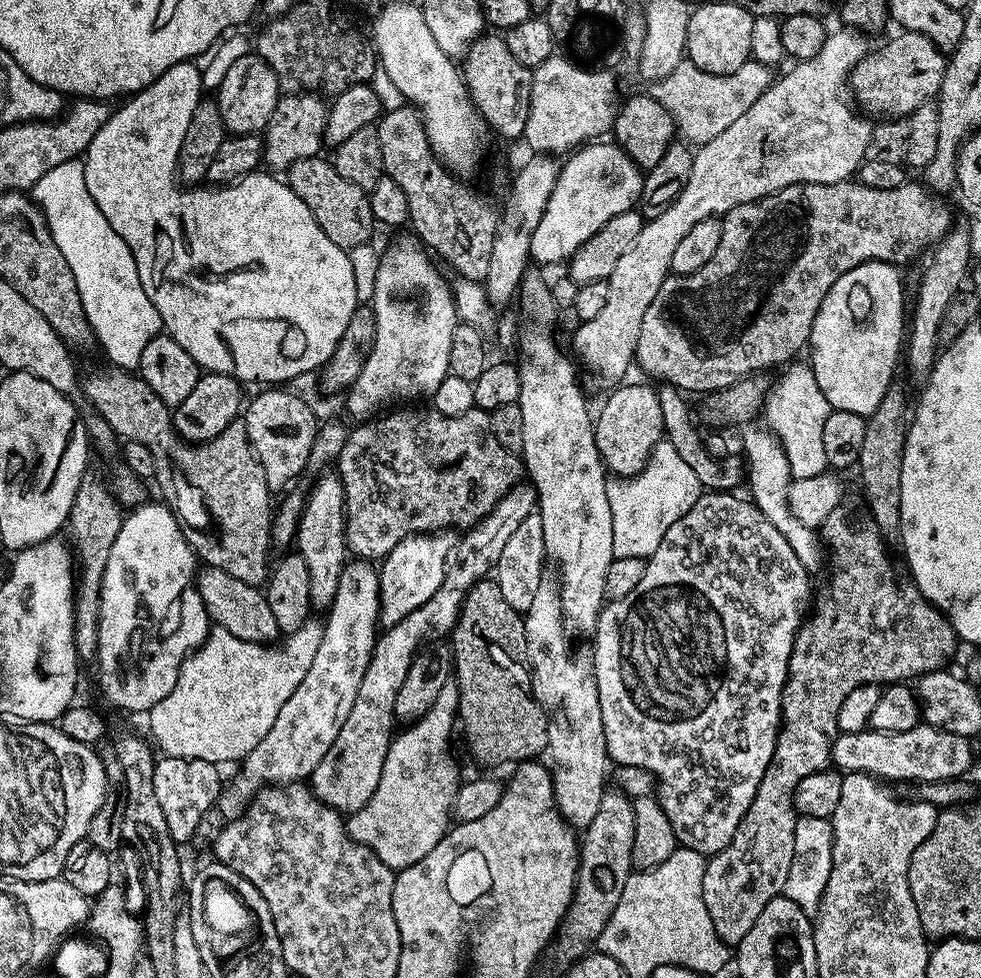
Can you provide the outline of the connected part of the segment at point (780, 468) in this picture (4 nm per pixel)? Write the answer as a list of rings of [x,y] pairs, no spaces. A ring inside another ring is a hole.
[[[748,426],[743,429],[743,432],[745,431],[745,457],[743,456],[743,459],[746,461],[746,484],[747,487],[752,487],[751,499],[756,508],[762,510],[762,514],[766,514],[766,518],[770,518],[770,522],[774,522],[774,526],[778,526],[778,530],[784,535],[786,542],[790,542],[790,550],[794,550],[794,554],[798,554],[798,562],[802,562],[802,566],[806,569],[815,570],[823,560],[825,563],[826,552],[822,547],[822,540],[817,529],[808,528],[802,522],[798,522],[798,518],[794,518],[794,514],[790,510],[788,491],[793,477],[790,462],[787,461],[786,454],[783,452],[783,446],[776,434],[769,431],[767,427],[752,427],[756,426]]]

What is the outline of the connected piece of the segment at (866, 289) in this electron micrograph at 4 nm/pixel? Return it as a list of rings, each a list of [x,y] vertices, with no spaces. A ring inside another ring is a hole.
[[[871,260],[862,266],[854,266],[854,270],[846,270],[846,274],[842,274],[838,278],[838,282],[834,282],[834,286],[830,286],[830,290],[826,294],[826,298],[822,302],[822,306],[818,310],[818,314],[814,318],[814,326],[812,333],[808,339],[810,352],[812,348],[812,357],[810,363],[813,368],[814,376],[822,394],[826,396],[826,402],[832,410],[838,412],[849,412],[850,414],[858,414],[867,418],[870,414],[874,414],[874,410],[878,410],[878,402],[882,402],[882,398],[886,394],[886,390],[893,384],[896,374],[896,363],[902,360],[902,343],[906,338],[906,304],[904,308],[904,284],[900,281],[901,269],[897,265],[887,260]]]

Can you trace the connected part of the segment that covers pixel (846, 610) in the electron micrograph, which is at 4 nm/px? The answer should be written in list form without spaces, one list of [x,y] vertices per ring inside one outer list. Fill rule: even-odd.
[[[847,507],[836,508],[822,526],[822,540],[830,553],[830,564],[836,571],[832,580],[832,604],[836,608],[820,608],[816,616],[803,621],[796,632],[796,641],[788,663],[788,681],[780,703],[780,733],[776,739],[774,758],[758,782],[754,802],[742,818],[734,838],[721,851],[705,863],[702,878],[702,900],[714,922],[716,936],[729,946],[739,946],[742,938],[750,934],[750,926],[758,922],[758,914],[766,910],[766,902],[783,893],[786,874],[790,874],[790,862],[794,862],[794,830],[796,829],[796,807],[794,790],[806,774],[821,772],[829,767],[832,747],[840,732],[839,711],[847,695],[863,684],[887,686],[897,682],[908,682],[928,672],[939,672],[956,652],[958,637],[954,626],[942,612],[917,590],[911,582],[903,584],[896,573],[896,564],[888,553],[885,537],[872,522],[855,524]]]

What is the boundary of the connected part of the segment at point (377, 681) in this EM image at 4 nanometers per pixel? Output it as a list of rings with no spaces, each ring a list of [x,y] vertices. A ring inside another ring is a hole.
[[[521,482],[511,488],[494,506],[494,510],[490,510],[488,516],[481,518],[474,527],[467,529],[459,537],[454,549],[454,562],[449,563],[448,573],[444,575],[442,586],[438,586],[434,598],[414,610],[414,614],[402,618],[402,622],[387,629],[377,639],[370,666],[366,674],[362,674],[362,686],[358,686],[358,694],[355,695],[349,717],[343,723],[338,738],[310,777],[312,793],[323,804],[335,808],[341,814],[351,814],[362,810],[362,806],[370,802],[374,789],[378,787],[378,778],[382,778],[382,762],[386,762],[388,747],[392,744],[392,724],[396,720],[394,698],[398,698],[398,690],[402,690],[402,682],[406,682],[406,670],[410,670],[416,653],[425,646],[451,637],[466,594],[495,569],[498,557],[506,547],[506,541],[514,535],[514,530],[518,530],[518,525],[533,515],[537,508],[538,497],[531,483]]]

